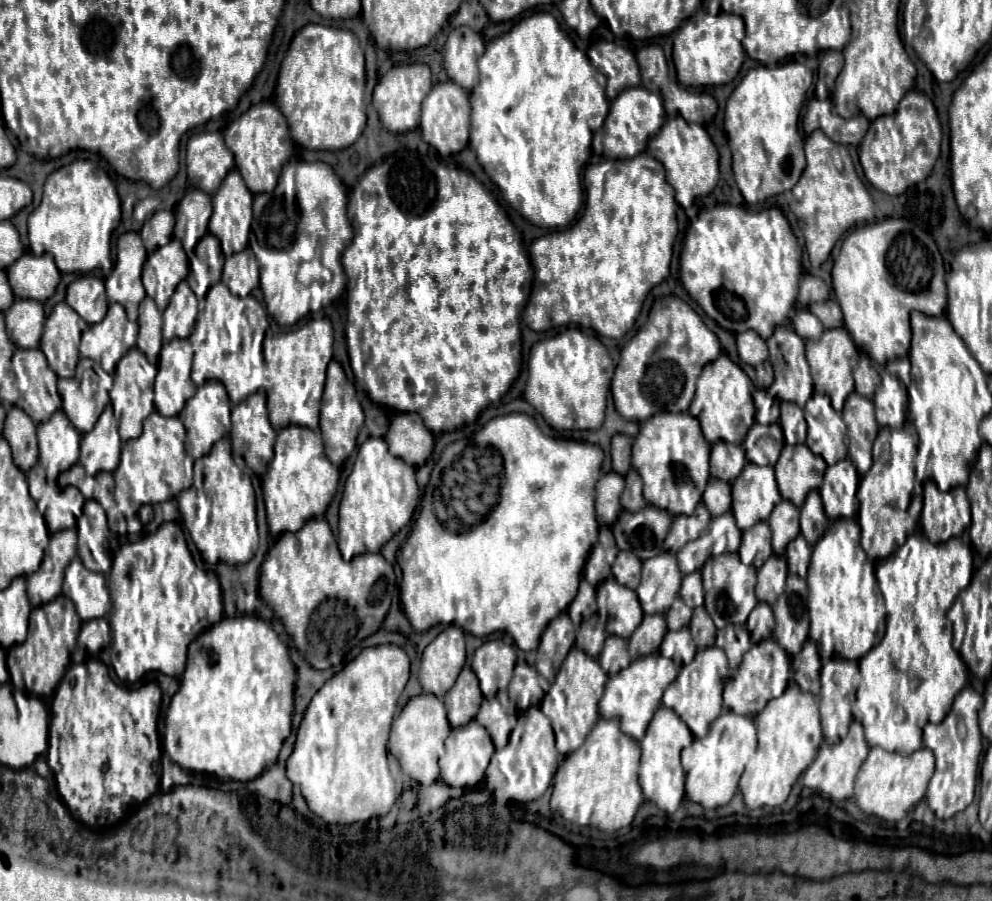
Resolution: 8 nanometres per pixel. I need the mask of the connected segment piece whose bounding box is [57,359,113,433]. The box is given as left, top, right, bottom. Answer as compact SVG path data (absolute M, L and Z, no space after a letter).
M81 359L75 375L71 379L59 379L59 383L57 383L57 391L59 391L59 397L63 401L61 409L71 419L71 423L75 425L75 429L79 433L87 433L93 429L93 425L97 423L105 405L109 405L109 389L113 385L109 375L105 375L105 377L101 375L99 391L91 399L87 399L81 393L81 375L89 367L93 367L93 361Z

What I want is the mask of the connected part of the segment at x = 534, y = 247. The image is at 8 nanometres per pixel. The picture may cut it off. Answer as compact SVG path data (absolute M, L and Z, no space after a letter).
M648 153L587 165L583 183L587 195L583 217L573 227L547 233L529 247L535 283L529 305L523 311L523 323L533 331L577 325L595 331L600 337L619 339L633 327L647 293L669 275L673 241L678 234L675 191L665 179L665 167Z

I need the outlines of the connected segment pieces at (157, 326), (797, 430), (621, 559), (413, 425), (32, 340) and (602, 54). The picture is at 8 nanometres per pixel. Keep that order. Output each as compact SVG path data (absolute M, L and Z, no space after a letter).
M143 299L139 307L139 337L137 337L137 347L151 359L151 363L157 363L163 337L161 337L161 313L155 307L153 299Z
M781 402L781 429L787 445L804 443L807 437L807 424L801 407L795 407L795 403Z
M619 551L613 563L613 575L621 585L635 589L641 579L641 559L631 555L631 551Z
M397 413L385 435L391 455L413 467L425 465L433 451L433 435L417 413Z
M17 299L5 311L5 323L7 323L7 335L17 345L17 349L39 347L45 323L43 305L35 303L33 299Z
M601 41L587 51L587 57L597 67L597 71L601 71L607 77L607 97L609 99L615 99L619 91L627 87L637 87L641 83L639 65L635 61L635 55L621 45Z

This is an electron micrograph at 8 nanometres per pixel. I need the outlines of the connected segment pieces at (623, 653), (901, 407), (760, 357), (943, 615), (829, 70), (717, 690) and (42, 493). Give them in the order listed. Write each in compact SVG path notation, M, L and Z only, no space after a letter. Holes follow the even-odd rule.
M609 635L597 661L603 667L603 671L607 671L607 675L615 675L623 667L629 667L631 657L629 657L629 651L627 651L627 641L621 639L621 637Z
M908 357L898 358L885 365L881 377L881 387L877 389L873 403L875 403L875 417L881 427L899 429L906 421L906 409L908 406L907 387L911 383L911 365ZM909 371L909 383L903 383L901 379L907 379Z
M745 331L737 335L737 351L741 361L751 367L761 365L767 359L767 343L755 331Z
M911 535L895 554L884 560L871 562L875 567L878 582L877 596L883 597L885 601L885 631L879 645L873 647L865 657L857 660L859 679L855 699L851 705L852 721L863 723L869 747L883 747L885 751L911 755L923 745L921 733L927 721L940 723L945 713L951 709L955 695L968 681L967 667L961 655L951 645L953 631L951 621L947 619L947 611L951 609L957 593L971 581L974 571L973 553L971 548L961 543L961 539L957 537L949 539L947 543L933 545L927 537Z
M827 50L821 58L817 69L815 95L818 99L827 99L831 96L837 75L843 69L843 54L835 50Z
M707 647L695 655L695 659L685 665L677 679L667 687L663 695L663 705L667 709L673 709L693 731L695 737L703 737L709 731L709 725L721 715L723 711L723 685L729 679L729 665L727 665L727 655L719 647Z
M35 465L27 473L27 481L31 497L37 503L37 508L47 521L47 528L51 533L73 529L77 525L85 499L76 487L62 488L58 483L51 485L41 465Z

